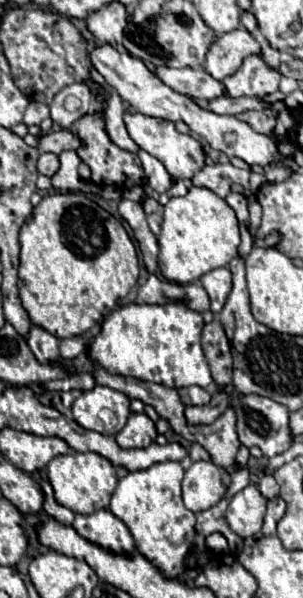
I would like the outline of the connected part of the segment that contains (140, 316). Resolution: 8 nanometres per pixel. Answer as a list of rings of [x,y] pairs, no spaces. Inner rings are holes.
[[[126,303],[110,311],[98,333],[92,337],[88,355],[102,369],[114,375],[138,377],[142,381],[162,383],[166,387],[212,387],[214,379],[200,347],[200,333],[204,321],[200,313],[186,309],[182,303],[164,305],[138,305]]]

